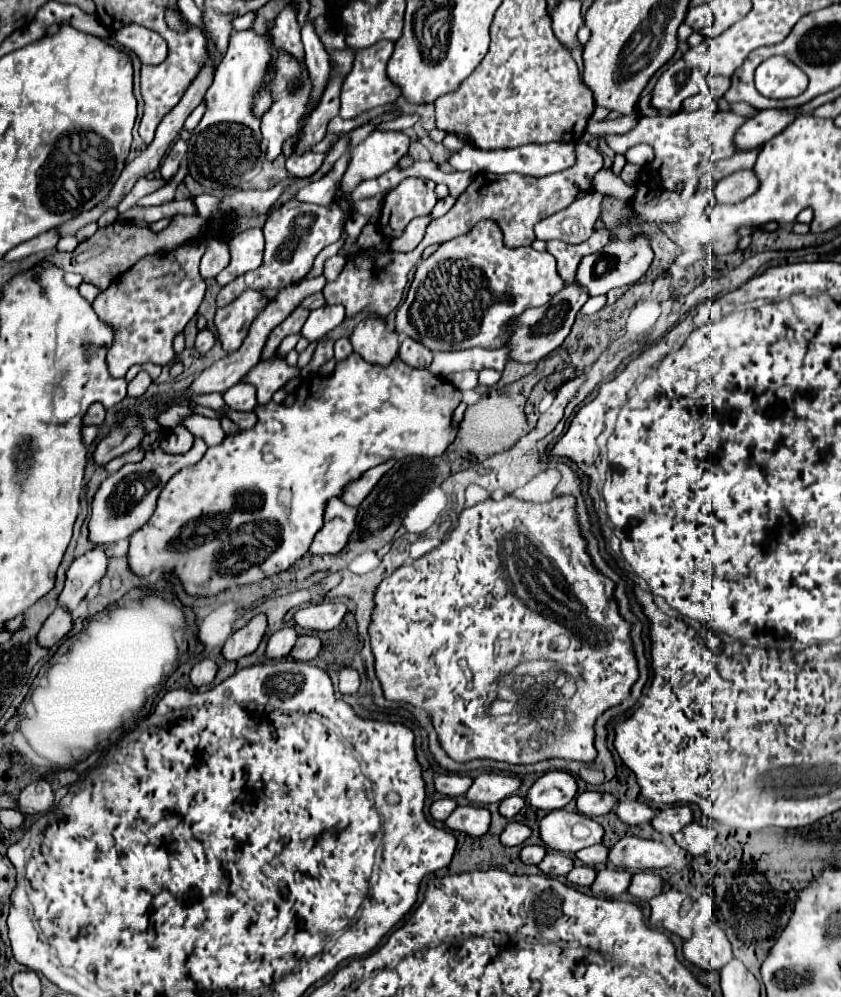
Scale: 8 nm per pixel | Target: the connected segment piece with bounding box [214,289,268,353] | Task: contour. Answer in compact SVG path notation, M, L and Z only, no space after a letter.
M248 289L246 293L240 293L228 307L216 311L214 325L218 329L224 351L232 353L242 345L250 323L266 307L266 303L268 299L262 293Z

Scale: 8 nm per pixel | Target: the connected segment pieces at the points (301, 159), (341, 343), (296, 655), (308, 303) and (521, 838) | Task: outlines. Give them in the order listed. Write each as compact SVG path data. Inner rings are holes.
M304 153L304 155L292 155L286 161L286 169L290 169L298 179L312 177L324 163L324 155L318 153Z
M346 337L338 339L336 345L334 345L334 357L336 357L336 361L346 359L350 353L352 353L352 345L350 345L350 341L348 341Z
M300 635L294 649L292 649L292 659L296 661L312 661L322 649L322 641L316 635Z
M318 292L308 296L302 303L300 303L299 307L304 307L309 311L320 308L325 305L325 299L322 292Z
M510 823L510 825L504 829L504 833L502 833L500 839L502 839L504 845L512 847L512 845L524 843L530 835L532 835L532 829L530 829L528 825L522 825L522 823Z

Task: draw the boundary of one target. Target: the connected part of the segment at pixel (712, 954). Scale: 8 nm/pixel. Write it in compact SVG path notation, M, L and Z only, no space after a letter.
M715 920L708 927L698 927L694 935L684 941L684 957L706 971L722 969L732 959L732 947Z

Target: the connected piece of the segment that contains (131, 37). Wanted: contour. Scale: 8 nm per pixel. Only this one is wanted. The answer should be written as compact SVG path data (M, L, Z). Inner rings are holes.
M126 25L114 33L114 39L122 47L134 51L146 65L158 65L168 55L166 41L158 33L142 25Z

